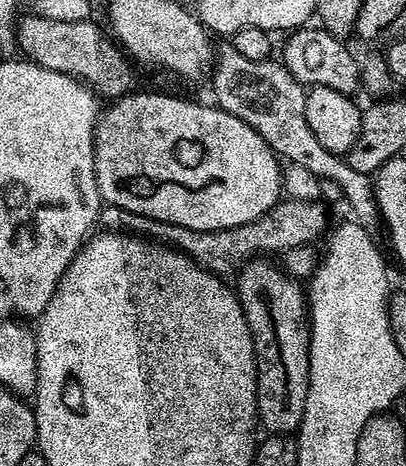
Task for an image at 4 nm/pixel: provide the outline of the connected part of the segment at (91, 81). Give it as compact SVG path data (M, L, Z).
M20 16L17 21L17 49L23 52L20 54L26 60L34 61L49 71L76 77L103 99L118 99L132 88L130 85L135 81L136 72L133 62L104 26L102 29L94 25L91 19L77 23L57 23L53 19L26 16Z

